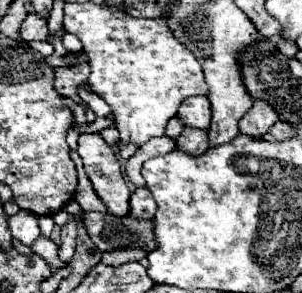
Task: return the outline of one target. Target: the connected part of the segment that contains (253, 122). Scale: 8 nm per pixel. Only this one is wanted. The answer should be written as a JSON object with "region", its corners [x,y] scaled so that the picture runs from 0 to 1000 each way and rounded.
{"region":[[[844,341],[831,375],[798,403],[791,444],[825,464],[871,464],[924,410],[911,369],[884,341]]]}

